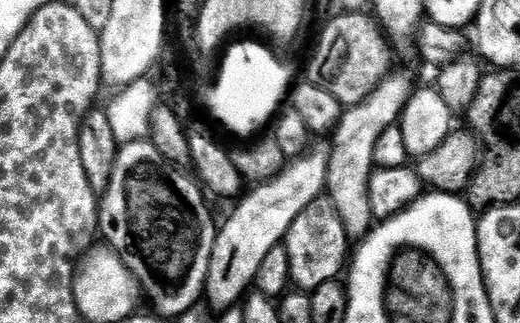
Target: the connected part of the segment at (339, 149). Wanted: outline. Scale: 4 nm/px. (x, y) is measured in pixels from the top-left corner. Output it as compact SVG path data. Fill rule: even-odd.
M393 76L368 100L351 105L343 112L342 122L332 135L334 146L326 159L326 193L340 215L347 234L365 234L375 224L372 203L369 201L370 178L376 172L374 156L381 136L397 126L412 96L410 81Z

